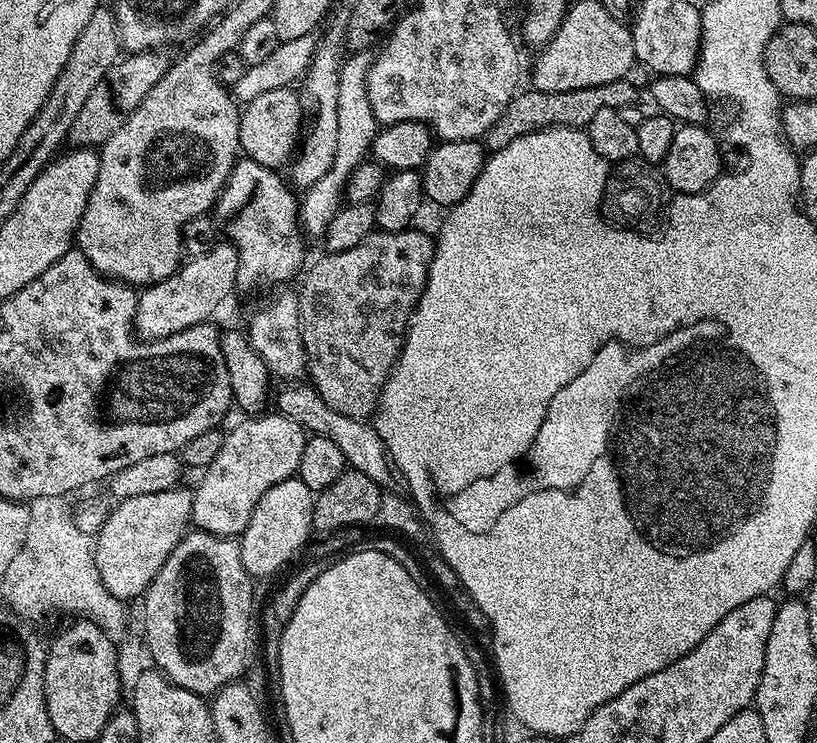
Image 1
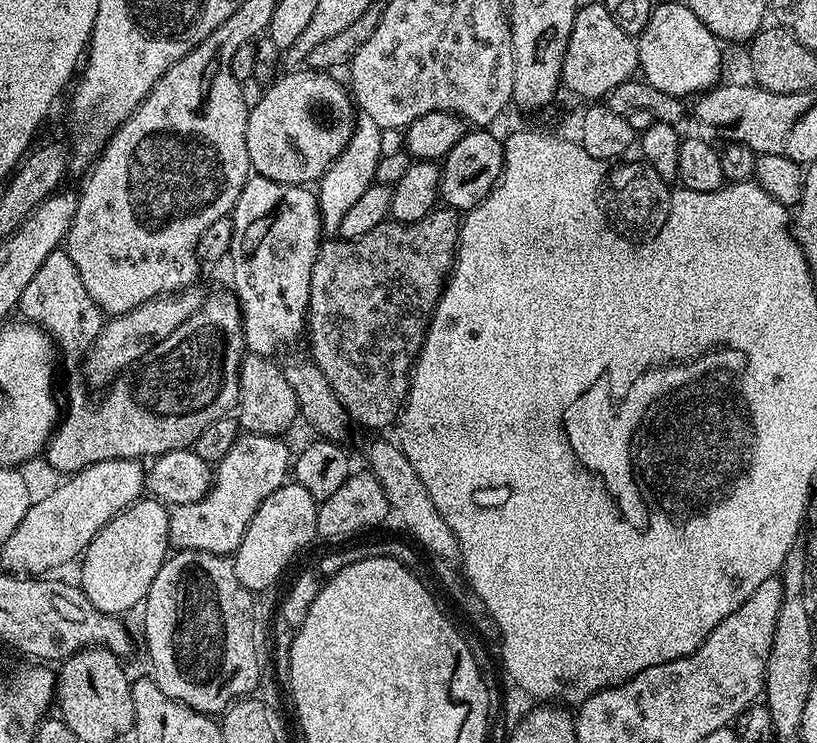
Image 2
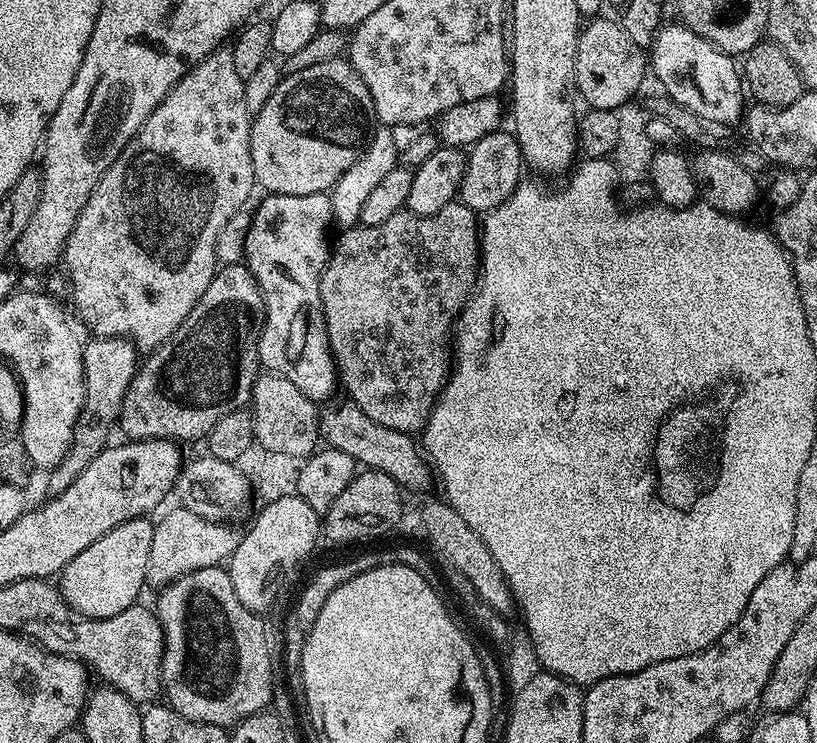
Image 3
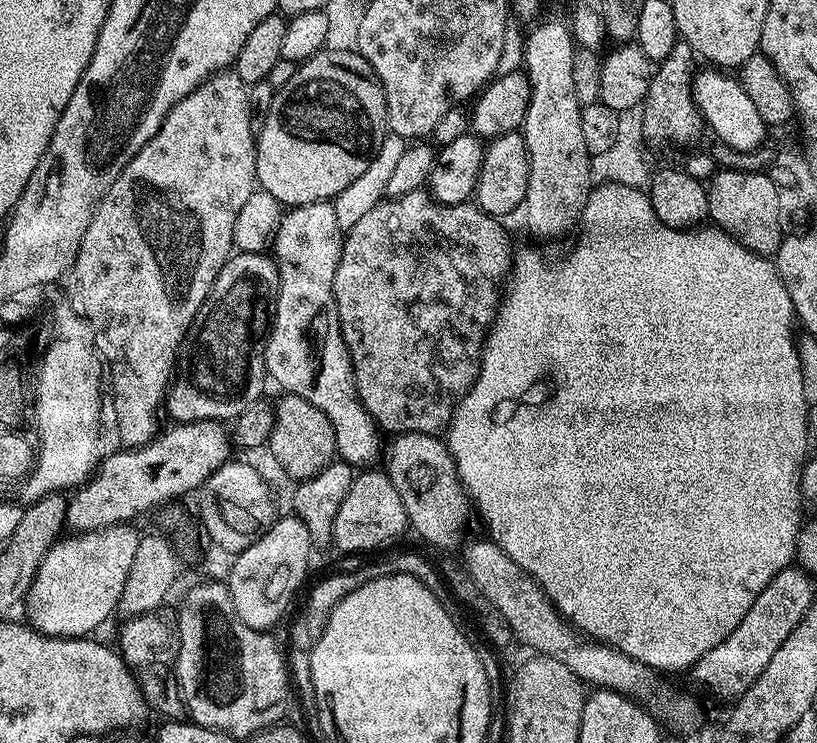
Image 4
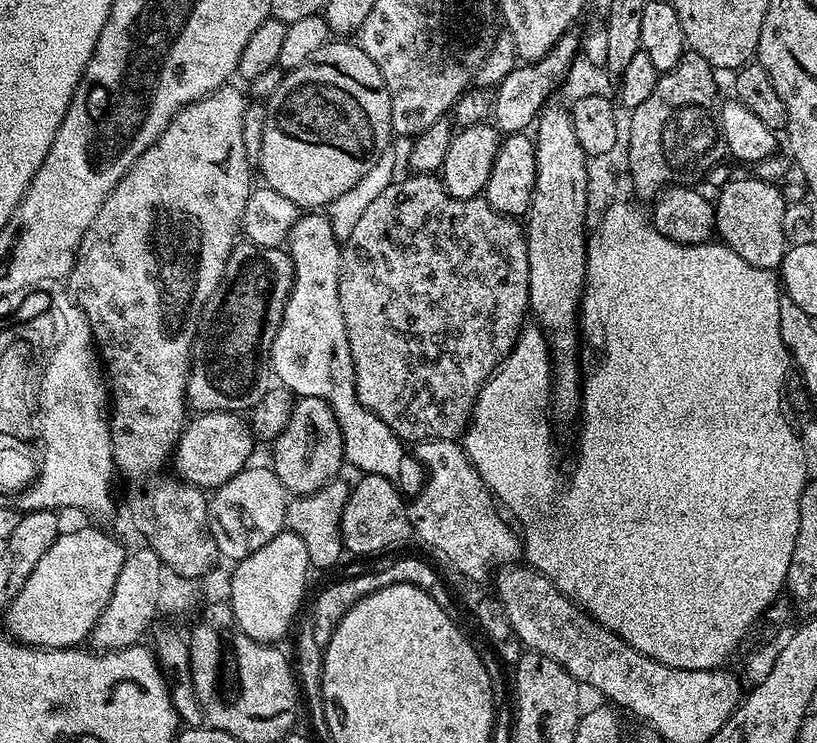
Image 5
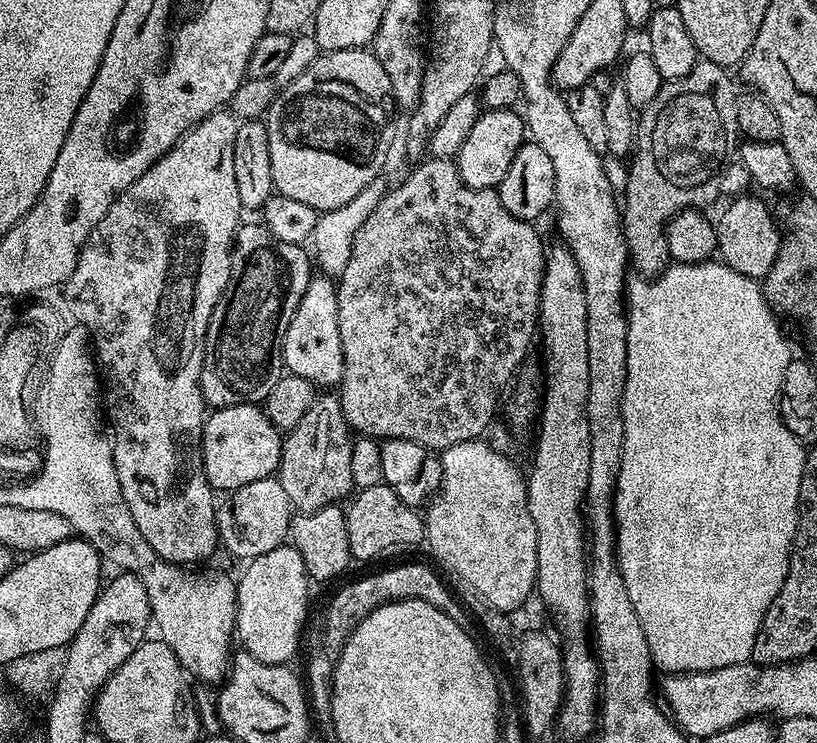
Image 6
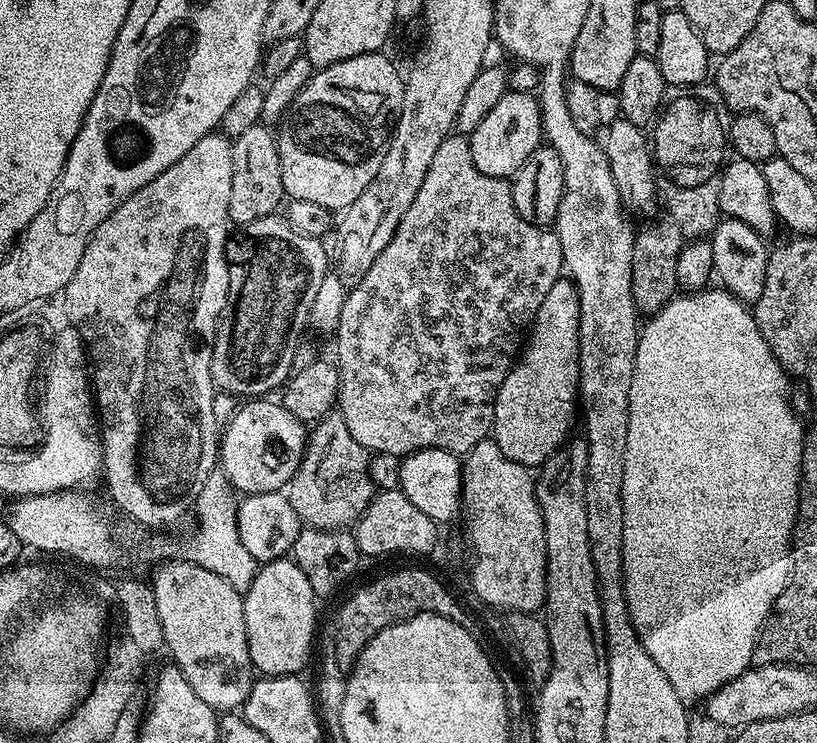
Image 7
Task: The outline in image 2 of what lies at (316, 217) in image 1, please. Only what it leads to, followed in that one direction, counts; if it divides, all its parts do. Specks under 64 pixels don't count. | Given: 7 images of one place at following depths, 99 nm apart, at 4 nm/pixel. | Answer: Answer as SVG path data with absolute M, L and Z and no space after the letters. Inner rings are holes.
M363 114L355 117L352 125L352 137L348 145L338 154L338 158L331 164L318 181L316 200L320 204L320 231L325 237L332 238L339 233L342 217L348 213L350 206L366 194L366 190L373 184L378 170L378 162L385 151L385 133L374 122L374 118Z

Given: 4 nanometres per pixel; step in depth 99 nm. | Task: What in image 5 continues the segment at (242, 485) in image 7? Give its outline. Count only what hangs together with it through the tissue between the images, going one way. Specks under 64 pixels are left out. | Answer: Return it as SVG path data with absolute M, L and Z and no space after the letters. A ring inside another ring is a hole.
M201 412L193 417L185 423L176 441L174 472L179 479L201 490L215 490L249 467L254 445L252 430L249 421L235 412Z

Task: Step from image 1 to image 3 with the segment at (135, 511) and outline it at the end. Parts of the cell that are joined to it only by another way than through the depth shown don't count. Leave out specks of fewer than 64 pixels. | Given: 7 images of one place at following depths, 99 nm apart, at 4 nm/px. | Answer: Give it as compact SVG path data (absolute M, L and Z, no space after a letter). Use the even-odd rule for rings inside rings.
M143 516L122 522L122 526L110 530L110 534L102 534L98 542L86 546L86 550L59 573L58 587L64 600L76 612L95 620L122 614L122 610L141 599L140 591L146 588L153 538L153 521Z

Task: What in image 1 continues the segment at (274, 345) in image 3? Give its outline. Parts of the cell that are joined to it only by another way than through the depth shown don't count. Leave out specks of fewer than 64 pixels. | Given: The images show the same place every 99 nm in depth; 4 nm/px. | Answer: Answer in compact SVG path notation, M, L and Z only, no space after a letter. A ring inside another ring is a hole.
M247 158L237 159L226 186L220 191L220 196L216 200L215 219L219 221L222 228L224 223L224 228L228 231L227 239L235 244L238 250L236 288L239 291L248 292L251 288L262 287L263 284L280 284L283 280L290 279L296 271L297 273L301 271L300 263L304 260L305 237L302 235L298 219L298 196L286 180L284 185L280 175L281 173L275 168L267 168Z

